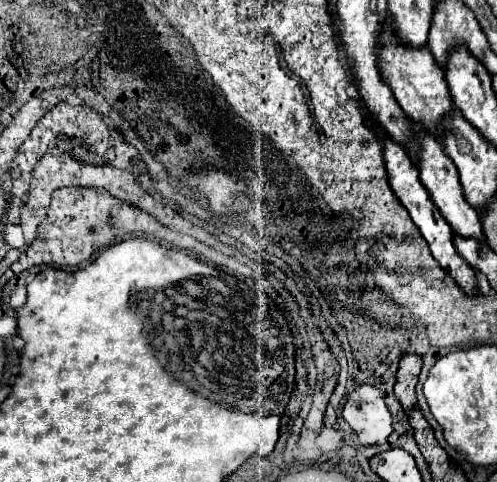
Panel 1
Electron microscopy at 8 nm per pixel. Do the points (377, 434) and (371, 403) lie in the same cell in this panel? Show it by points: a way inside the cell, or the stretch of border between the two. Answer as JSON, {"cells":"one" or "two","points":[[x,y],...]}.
{"cells":"one","points":[[372,419]]}

